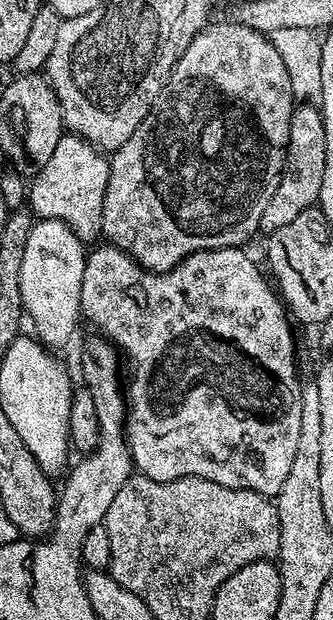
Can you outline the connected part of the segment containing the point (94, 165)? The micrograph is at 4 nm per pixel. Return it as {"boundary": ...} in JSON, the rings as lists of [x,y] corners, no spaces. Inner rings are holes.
{"boundary":[[[65,134],[46,166],[31,181],[27,207],[33,217],[41,220],[61,220],[74,230],[80,240],[99,241],[102,236],[102,204],[110,182],[110,160],[81,136]]]}

